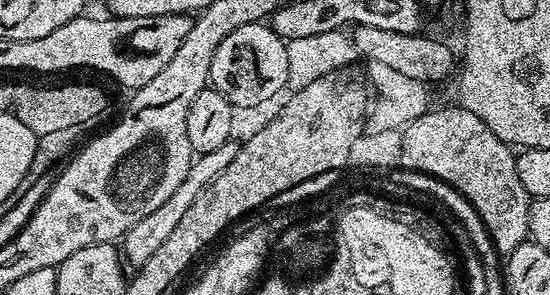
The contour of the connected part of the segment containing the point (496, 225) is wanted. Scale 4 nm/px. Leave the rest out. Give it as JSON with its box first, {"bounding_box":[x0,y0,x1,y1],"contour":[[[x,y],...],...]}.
{"bounding_box":[400,107,530,257],"contour":[[[440,107],[425,112],[425,119],[411,124],[404,138],[404,155],[400,167],[420,171],[449,183],[478,213],[486,225],[496,254],[506,257],[529,238],[530,196],[518,181],[516,155],[509,144],[491,131],[474,113],[465,107]]]}

